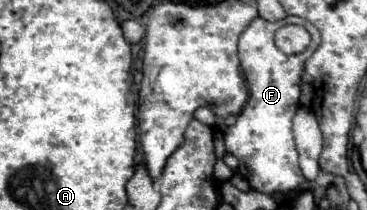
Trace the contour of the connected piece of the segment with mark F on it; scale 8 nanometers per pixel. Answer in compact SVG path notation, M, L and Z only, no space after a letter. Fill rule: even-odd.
M286 16L278 22L268 22L262 18L256 18L250 22L250 26L240 34L238 40L238 58L250 88L250 98L244 106L244 110L238 114L236 124L228 126L224 130L226 140L226 152L238 158L238 174L242 174L248 184L266 194L274 192L290 192L300 188L306 178L302 176L298 168L298 152L292 136L292 118L298 110L298 98L300 98L300 78L304 62L310 58L310 54L320 44L320 32L316 26L312 26L308 20L298 16ZM286 24L304 24L306 30L312 36L310 48L300 54L284 54L274 44L274 32Z

